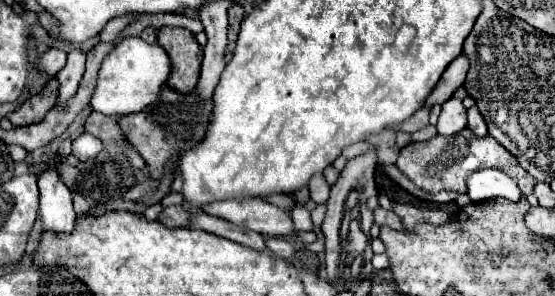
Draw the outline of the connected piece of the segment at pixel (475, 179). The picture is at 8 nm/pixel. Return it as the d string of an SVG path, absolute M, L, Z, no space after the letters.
M484 168L484 170L472 172L466 178L466 186L472 202L482 202L496 196L508 198L512 202L520 200L520 188L516 186L516 182L496 168Z

